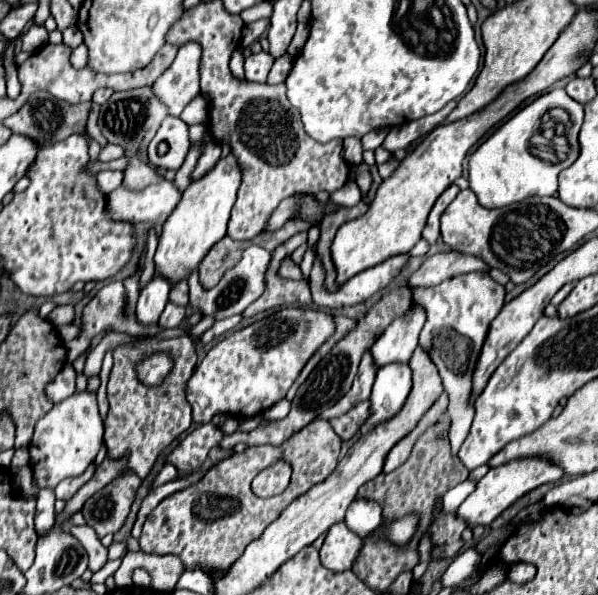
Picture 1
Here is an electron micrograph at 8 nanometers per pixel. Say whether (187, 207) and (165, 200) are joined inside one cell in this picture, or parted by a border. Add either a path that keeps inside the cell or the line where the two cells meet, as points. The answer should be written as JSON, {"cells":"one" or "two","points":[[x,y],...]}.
{"cells":"two","points":[[163,229],[163,225],[165,224],[165,221],[167,221],[167,217],[171,215],[171,211],[175,209],[176,204],[181,200],[183,191]]}

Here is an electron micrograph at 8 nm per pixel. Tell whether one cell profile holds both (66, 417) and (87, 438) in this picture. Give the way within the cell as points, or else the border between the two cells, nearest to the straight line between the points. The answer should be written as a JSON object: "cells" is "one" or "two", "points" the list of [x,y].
{"cells":"one","points":[[74,431]]}

